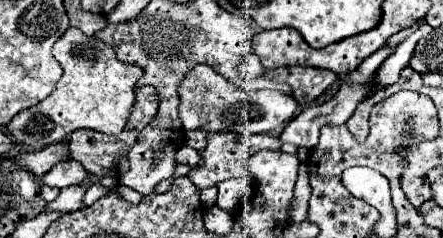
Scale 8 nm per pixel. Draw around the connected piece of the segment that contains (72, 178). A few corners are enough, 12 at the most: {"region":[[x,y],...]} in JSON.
{"region":[[59,162],[43,184],[65,188],[85,184],[91,174],[79,162]]}

